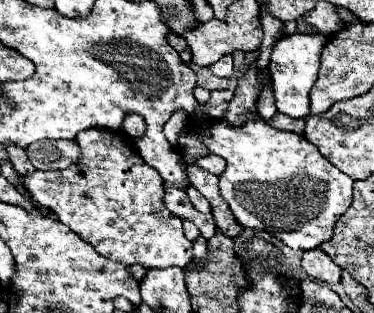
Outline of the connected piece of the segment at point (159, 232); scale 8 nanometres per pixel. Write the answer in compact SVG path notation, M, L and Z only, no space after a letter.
M88 129L76 135L80 141L80 161L64 171L34 171L22 177L26 191L44 207L48 207L60 223L68 225L82 241L88 241L96 253L124 265L142 265L144 269L186 267L192 259L192 243L184 237L182 219L172 215L164 205L164 181L156 169L144 163L136 149L124 139L124 131Z

